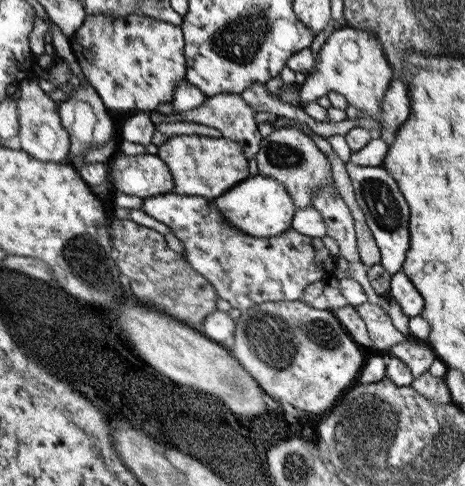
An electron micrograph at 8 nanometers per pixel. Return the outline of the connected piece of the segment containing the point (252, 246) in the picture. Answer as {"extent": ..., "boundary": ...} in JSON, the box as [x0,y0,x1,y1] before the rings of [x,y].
{"extent":[140,191,336,312],"boundary":[[[171,191],[145,198],[140,208],[147,216],[168,225],[172,234],[182,241],[187,263],[214,285],[218,297],[241,312],[262,303],[298,300],[310,283],[327,281],[334,275],[336,256],[331,255],[321,238],[303,235],[292,227],[276,236],[255,237],[225,221],[212,199],[182,196]]]}

